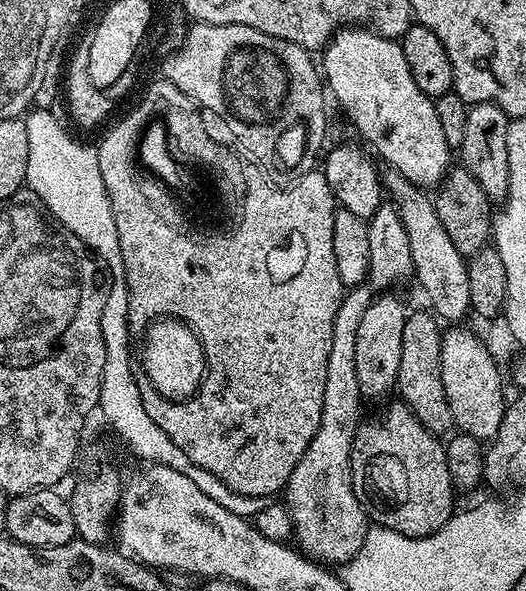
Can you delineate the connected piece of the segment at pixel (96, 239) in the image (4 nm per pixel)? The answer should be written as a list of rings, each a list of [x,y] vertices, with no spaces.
[[[32,108],[27,111],[26,140],[30,140],[30,156],[28,157],[27,189],[33,190],[48,209],[49,214],[65,226],[74,236],[78,236],[93,251],[101,263],[112,269],[112,278],[116,283],[112,291],[107,291],[102,316],[102,340],[106,344],[106,368],[102,376],[100,389],[99,413],[116,429],[121,440],[141,458],[141,463],[153,466],[174,468],[174,472],[182,472],[186,480],[198,487],[214,504],[222,504],[226,512],[234,512],[234,516],[255,519],[256,513],[266,504],[265,499],[246,496],[242,492],[234,492],[218,478],[214,472],[206,472],[206,468],[198,468],[154,420],[142,408],[141,383],[132,375],[132,350],[128,347],[128,286],[124,282],[124,265],[122,252],[118,248],[118,228],[114,224],[114,212],[110,208],[110,200],[106,192],[106,184],[102,180],[102,172],[98,168],[98,156],[90,145],[83,146],[75,142],[64,131],[64,126],[55,118],[51,109]]]

